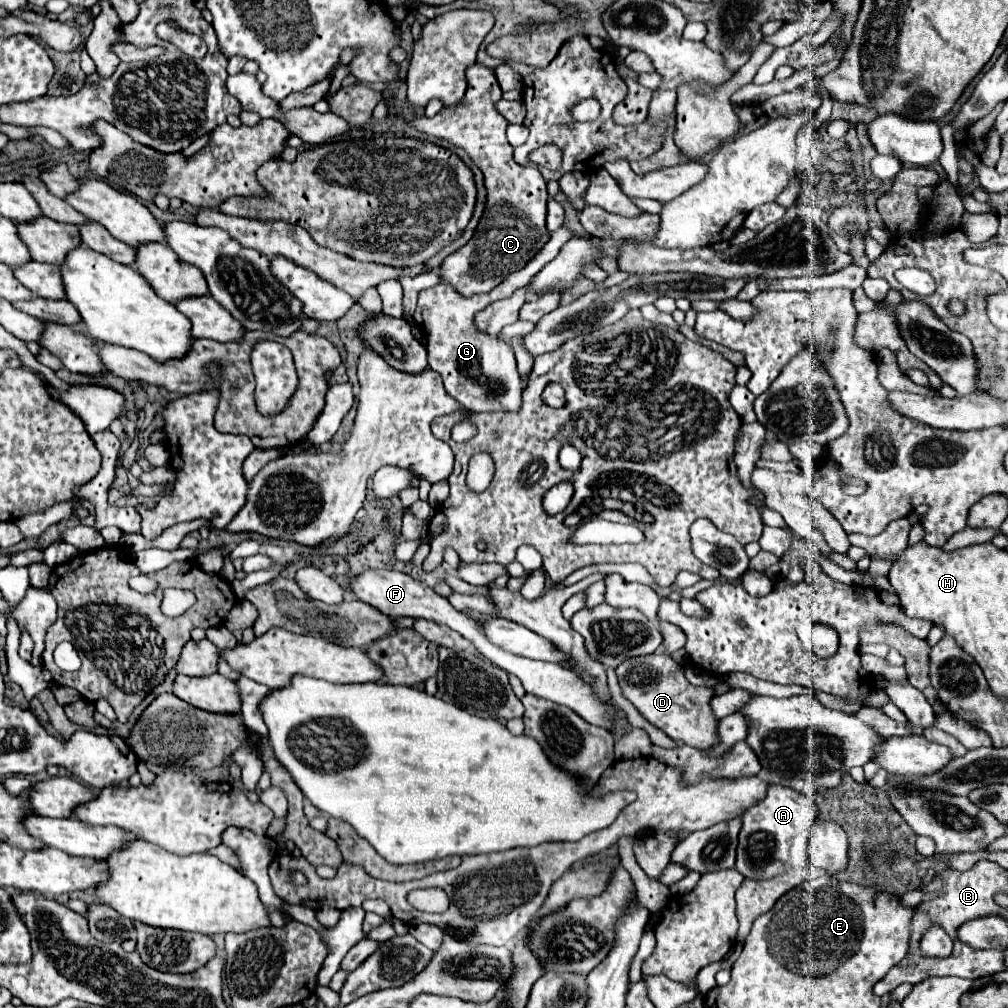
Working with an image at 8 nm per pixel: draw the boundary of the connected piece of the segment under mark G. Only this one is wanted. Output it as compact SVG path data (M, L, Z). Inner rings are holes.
M559 228L557 232L553 232L543 250L539 250L537 256L528 262L523 270L511 272L511 276L507 276L497 288L493 288L487 294L467 298L455 292L449 284L439 284L419 294L413 320L421 326L427 338L429 366L443 378L447 394L453 396L459 404L465 404L465 408L473 412L517 412L521 408L521 378L517 372L515 354L507 342L481 332L475 326L475 314L495 300L509 298L519 286L529 284L529 280L547 264L545 260L551 262L569 238L571 232L567 228Z

